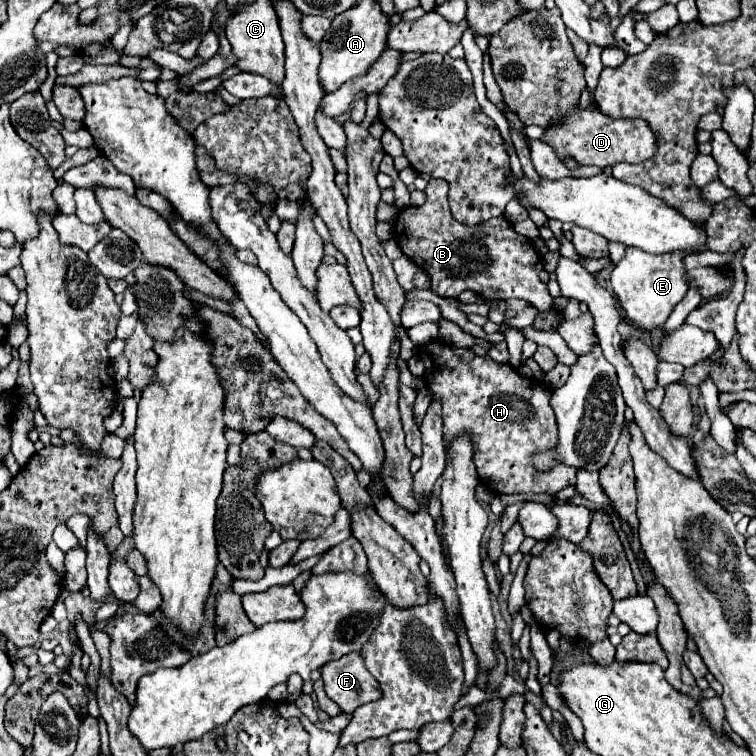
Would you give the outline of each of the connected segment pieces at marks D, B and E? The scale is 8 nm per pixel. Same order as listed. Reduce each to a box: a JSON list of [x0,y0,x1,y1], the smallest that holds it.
[[542,107,658,167],[394,179,552,311],[612,249,688,331]]

